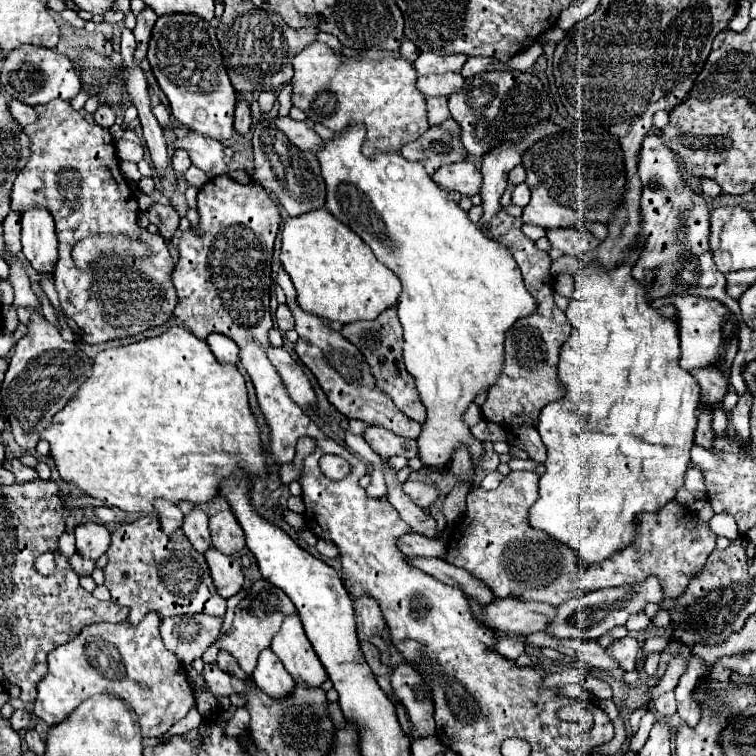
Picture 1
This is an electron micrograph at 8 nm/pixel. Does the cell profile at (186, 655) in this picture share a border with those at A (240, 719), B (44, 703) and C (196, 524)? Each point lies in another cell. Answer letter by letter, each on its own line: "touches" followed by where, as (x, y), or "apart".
A: apart
B: touches (169, 648)
C: apart

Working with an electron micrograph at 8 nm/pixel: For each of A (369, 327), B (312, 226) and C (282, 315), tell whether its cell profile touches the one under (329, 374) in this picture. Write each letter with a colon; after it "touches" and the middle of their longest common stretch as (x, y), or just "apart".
A: touches (375, 380)
B: touches (310, 312)
C: touches (292, 315)

